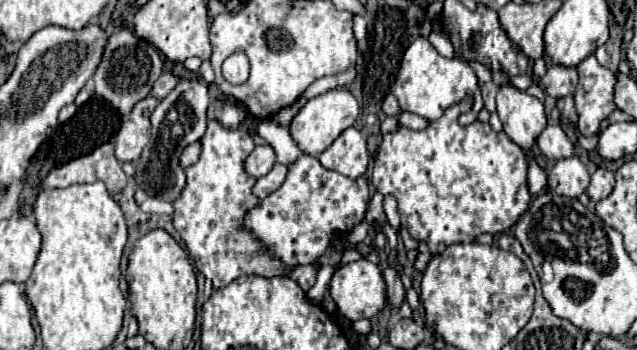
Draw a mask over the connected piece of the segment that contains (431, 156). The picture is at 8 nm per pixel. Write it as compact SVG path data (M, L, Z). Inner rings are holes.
M456 106L448 108L444 116L422 132L400 128L394 134L384 134L382 146L374 160L372 184L382 194L392 194L398 200L402 226L408 228L414 240L426 240L430 254L440 254L450 244L472 242L476 236L490 232L500 234L510 230L518 218L528 210L532 196L528 192L526 172L528 156L532 150L520 148L512 142L506 132L494 132L488 122L472 122L470 126L460 126L456 120Z

